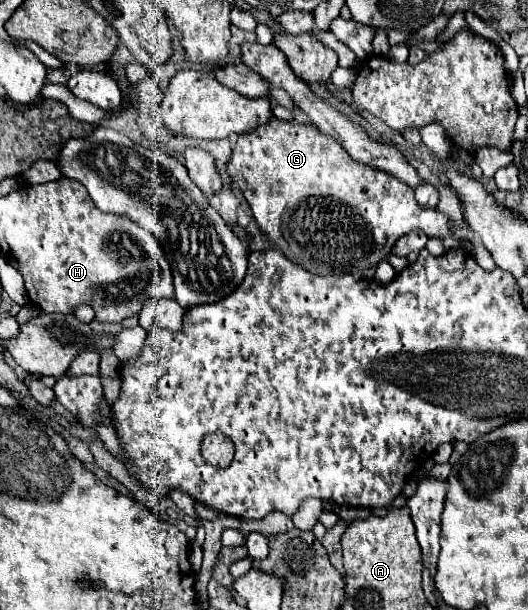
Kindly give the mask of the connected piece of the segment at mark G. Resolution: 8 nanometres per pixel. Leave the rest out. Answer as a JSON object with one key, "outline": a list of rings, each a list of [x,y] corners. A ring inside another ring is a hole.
{"outline":[[[272,120],[270,124],[262,126],[262,128],[256,128],[254,132],[246,132],[246,134],[240,134],[238,136],[238,142],[232,150],[232,158],[230,162],[226,164],[226,174],[230,178],[230,182],[242,192],[242,196],[246,198],[246,202],[250,204],[252,208],[252,216],[256,220],[256,224],[262,228],[262,232],[268,234],[268,238],[272,242],[276,242],[280,246],[280,250],[290,258],[290,262],[302,266],[304,270],[312,272],[312,274],[336,274],[336,276],[344,276],[344,274],[350,274],[354,276],[356,280],[372,280],[374,276],[374,268],[380,264],[382,258],[386,258],[392,250],[392,246],[396,244],[396,240],[400,236],[404,236],[406,232],[412,232],[412,230],[422,230],[428,238],[446,238],[452,234],[452,220],[440,212],[438,208],[422,208],[416,198],[414,198],[414,188],[410,188],[408,184],[400,182],[398,178],[390,176],[388,172],[382,172],[378,168],[372,168],[372,166],[366,166],[358,160],[354,160],[336,140],[330,140],[330,136],[324,136],[322,132],[318,132],[318,128],[314,128],[312,124],[300,124],[296,120],[290,120],[290,122],[282,122],[282,120]]]}

